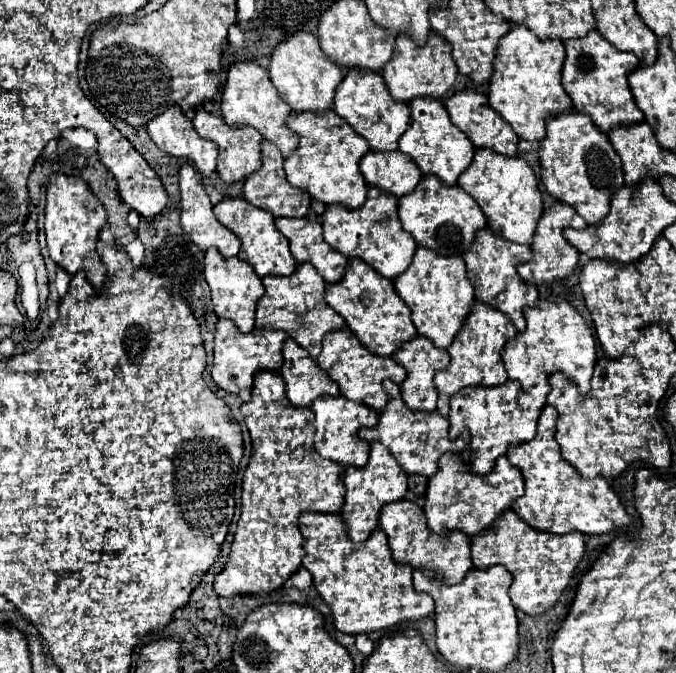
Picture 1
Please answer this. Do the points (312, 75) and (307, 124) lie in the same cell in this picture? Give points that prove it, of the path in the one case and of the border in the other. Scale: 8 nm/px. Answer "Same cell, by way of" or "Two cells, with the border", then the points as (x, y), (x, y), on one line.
Two cells, with the border (294, 114), (324, 114), (328, 112), (328, 110), (331, 110), (332, 108)

